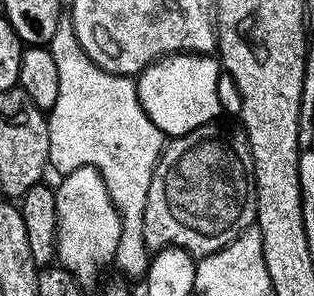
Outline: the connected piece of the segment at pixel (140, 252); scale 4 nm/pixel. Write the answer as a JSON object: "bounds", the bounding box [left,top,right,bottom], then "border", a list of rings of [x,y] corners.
{"bounds":[48,16,166,280],"border":[[[71,16],[61,18],[49,51],[57,62],[59,79],[58,102],[48,115],[49,166],[62,177],[82,168],[99,172],[122,221],[122,241],[118,241],[114,267],[125,275],[121,275],[125,280],[143,280],[150,262],[150,252],[144,246],[146,201],[150,197],[150,181],[154,181],[156,166],[164,154],[166,136],[142,109],[137,80],[106,73],[86,56],[74,33]]]}

